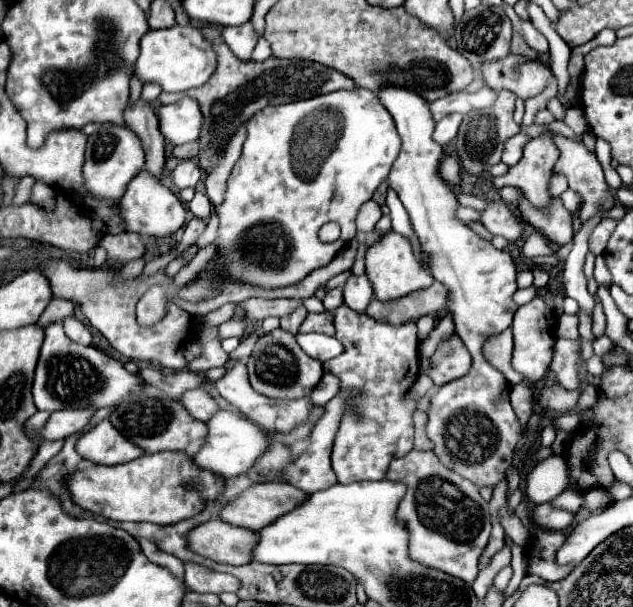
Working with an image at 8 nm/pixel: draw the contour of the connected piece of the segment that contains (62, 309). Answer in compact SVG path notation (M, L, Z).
M54 297L43 314L39 316L37 320L37 326L39 328L45 328L54 321L63 321L67 316L71 316L74 313L76 304L70 300Z

